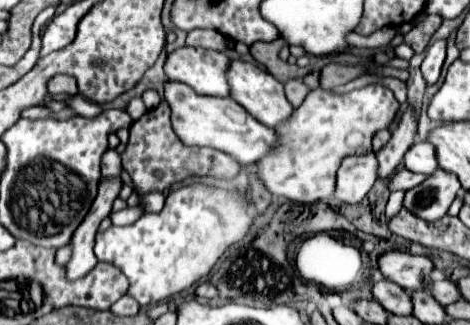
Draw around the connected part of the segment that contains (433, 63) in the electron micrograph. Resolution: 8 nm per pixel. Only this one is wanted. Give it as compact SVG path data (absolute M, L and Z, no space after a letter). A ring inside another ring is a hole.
M435 39L431 41L429 49L427 49L427 55L421 63L421 73L427 81L427 85L433 85L439 75L441 75L441 67L443 67L443 61L445 61L445 49L447 49L447 41L445 39Z

